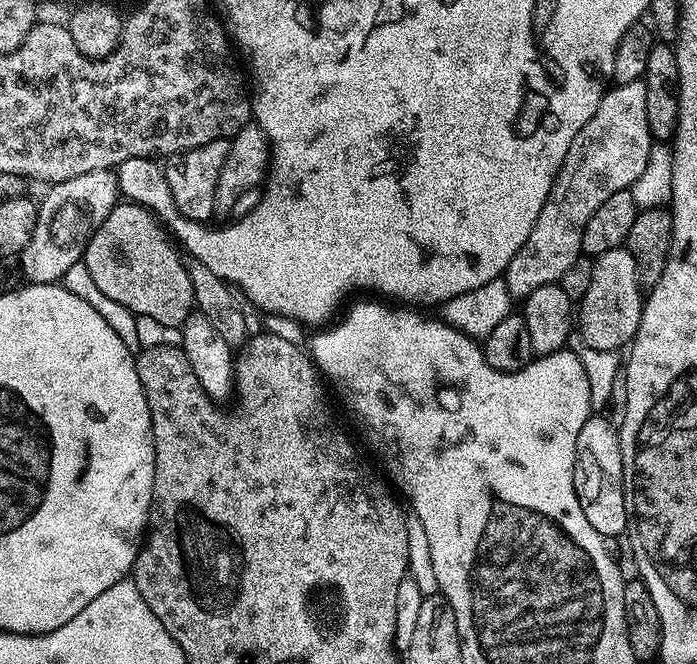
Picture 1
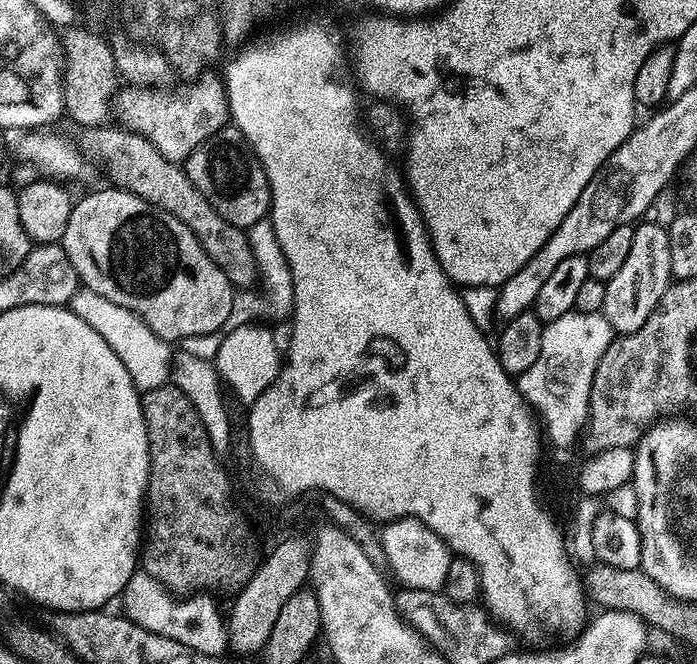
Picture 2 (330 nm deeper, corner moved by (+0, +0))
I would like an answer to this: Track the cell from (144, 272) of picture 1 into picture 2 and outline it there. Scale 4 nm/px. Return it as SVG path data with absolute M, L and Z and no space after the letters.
M119 186L110 187L112 188L104 188L101 192L92 192L81 200L79 197L73 203L70 226L66 226L62 247L66 258L70 258L70 266L74 266L77 281L83 287L94 290L94 294L102 294L102 298L110 298L110 302L118 302L118 306L126 306L126 310L138 314L138 318L142 318L142 322L146 322L146 326L150 326L150 330L154 330L154 334L158 334L158 338L163 340L175 342L175 340L188 340L191 336L208 336L216 331L219 333L224 327L226 318L230 318L234 295L233 284L227 280L226 274L211 260L206 250L199 245L198 238L178 218L172 217L162 209L152 207L142 198L136 197L133 192L125 191Z

